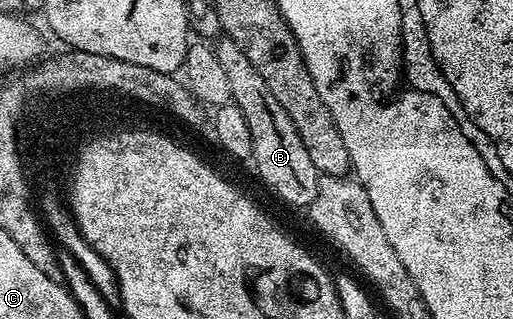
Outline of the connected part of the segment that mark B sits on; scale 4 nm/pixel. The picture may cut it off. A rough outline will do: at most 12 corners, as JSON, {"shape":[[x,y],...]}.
{"shape":[[214,43],[232,102],[250,125],[251,162],[292,207],[307,209],[320,170],[250,57]]}

